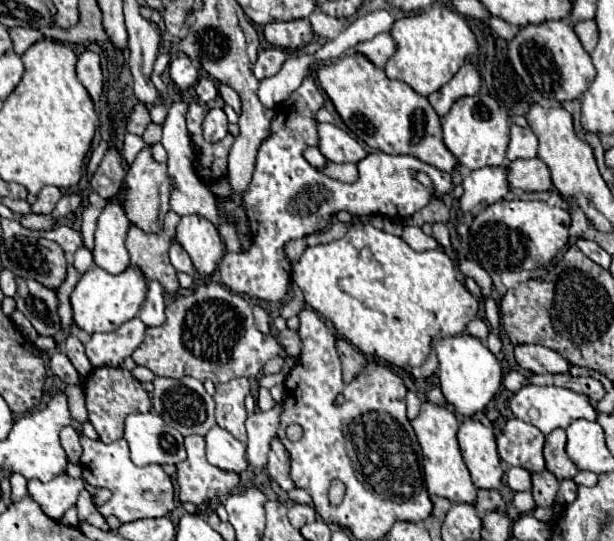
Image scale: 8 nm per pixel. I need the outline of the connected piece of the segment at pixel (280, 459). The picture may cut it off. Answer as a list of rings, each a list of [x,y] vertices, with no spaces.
[[[273,439],[273,441],[271,441],[267,471],[269,471],[269,475],[271,475],[285,491],[293,489],[293,481],[291,481],[291,477],[289,477],[289,453],[287,453],[287,449],[281,445],[279,439]]]

